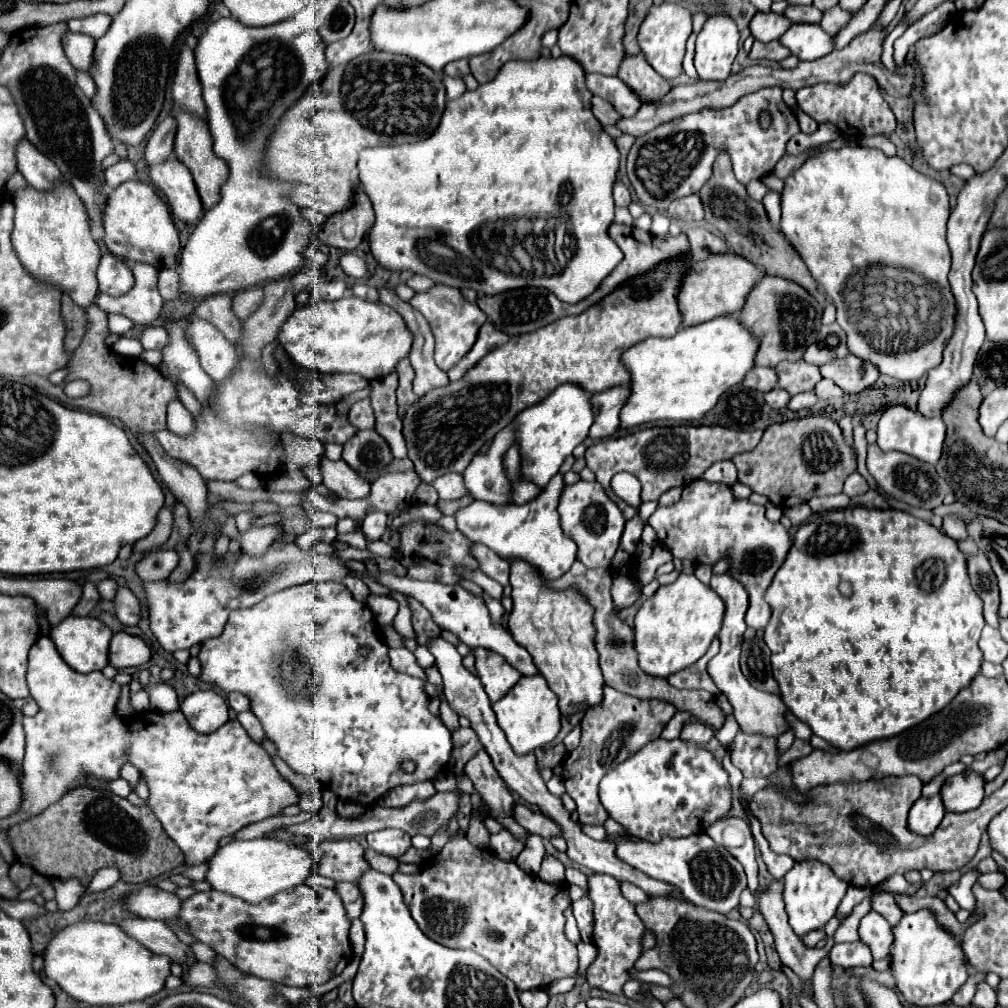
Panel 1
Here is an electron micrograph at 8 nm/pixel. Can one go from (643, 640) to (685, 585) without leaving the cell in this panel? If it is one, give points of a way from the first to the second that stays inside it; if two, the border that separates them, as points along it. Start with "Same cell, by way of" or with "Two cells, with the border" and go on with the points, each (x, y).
Same cell, by way of (663, 613)

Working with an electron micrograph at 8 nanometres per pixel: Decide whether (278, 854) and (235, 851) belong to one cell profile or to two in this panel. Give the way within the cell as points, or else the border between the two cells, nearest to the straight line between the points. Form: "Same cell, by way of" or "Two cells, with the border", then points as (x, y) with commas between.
Same cell, by way of (256, 861)

